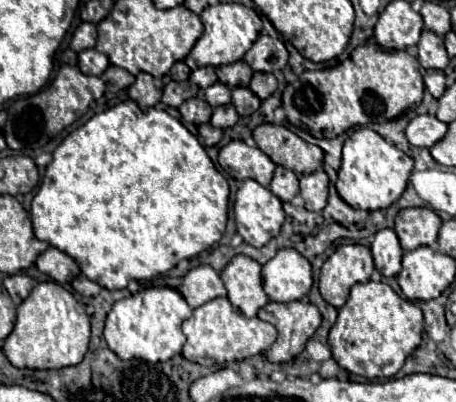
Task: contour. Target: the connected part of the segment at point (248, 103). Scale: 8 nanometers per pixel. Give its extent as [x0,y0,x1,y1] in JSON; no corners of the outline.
[232,87,260,117]

